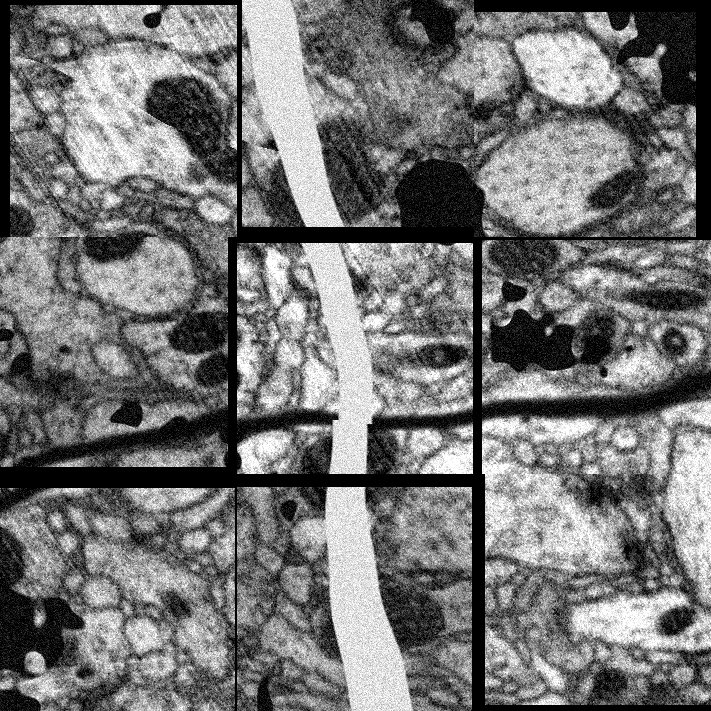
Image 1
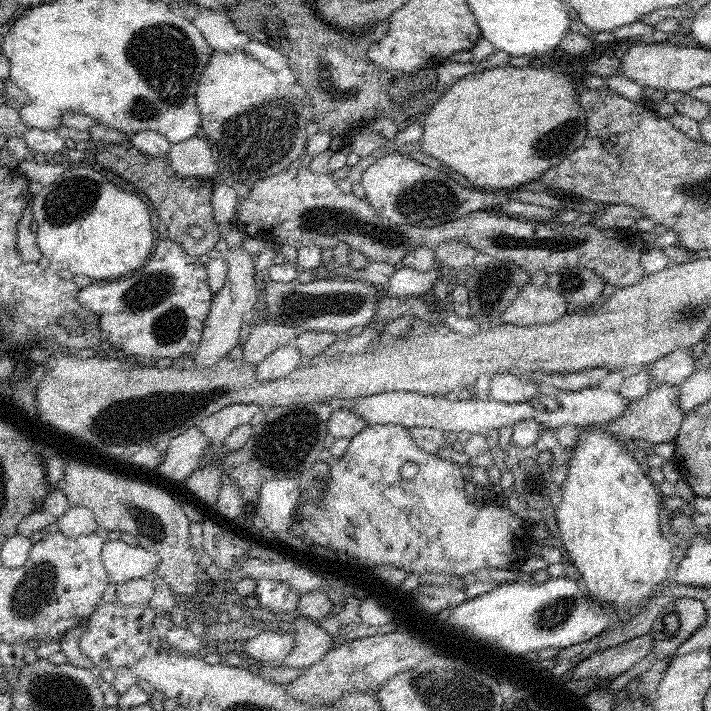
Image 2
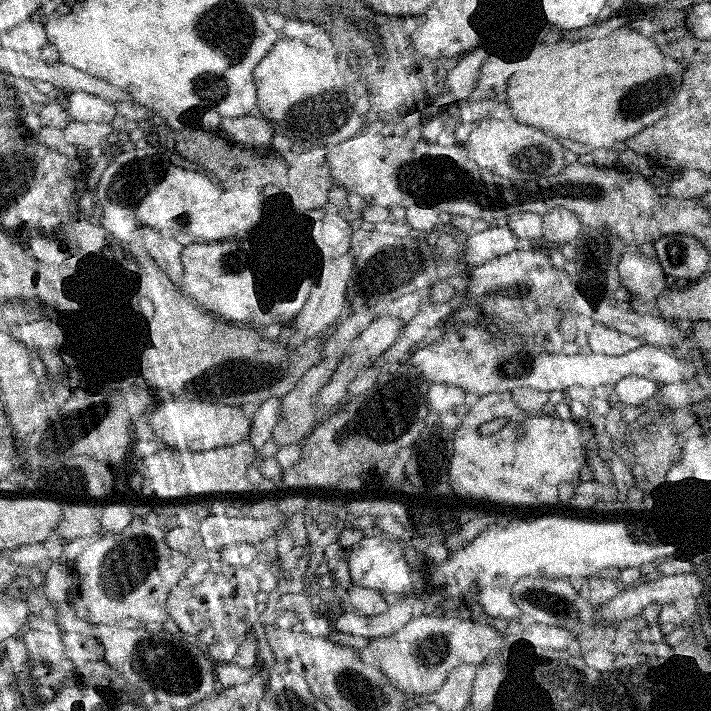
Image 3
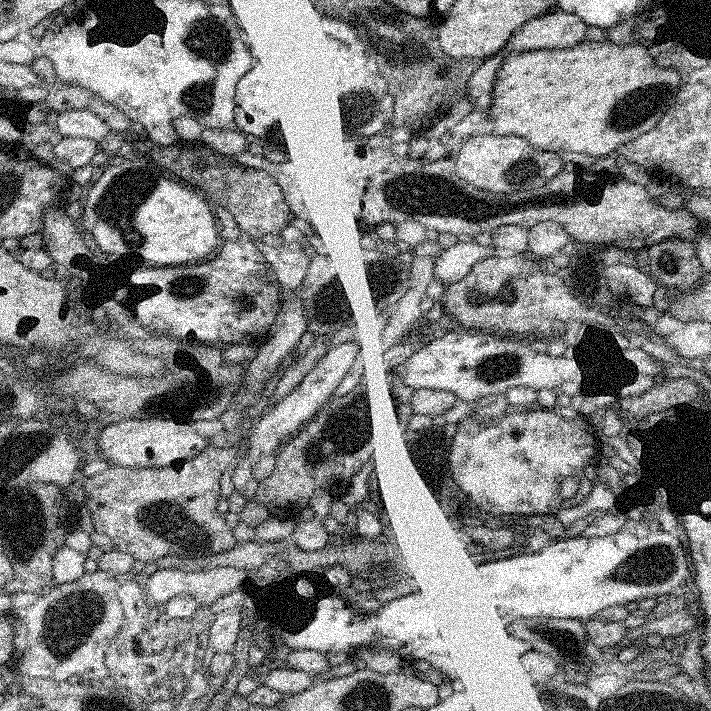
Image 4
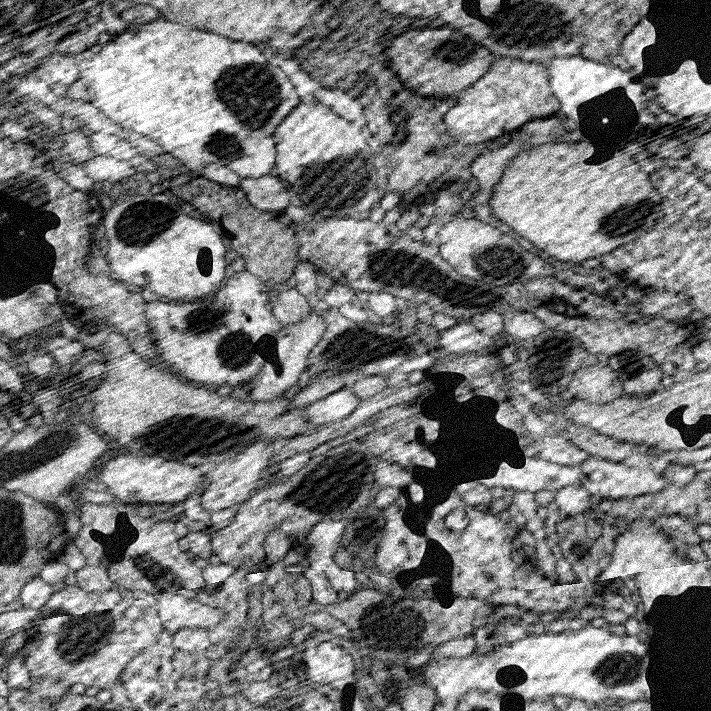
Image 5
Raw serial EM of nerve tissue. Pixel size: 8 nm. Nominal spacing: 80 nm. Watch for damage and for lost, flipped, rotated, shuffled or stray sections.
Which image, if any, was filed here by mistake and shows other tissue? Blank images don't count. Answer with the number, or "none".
none

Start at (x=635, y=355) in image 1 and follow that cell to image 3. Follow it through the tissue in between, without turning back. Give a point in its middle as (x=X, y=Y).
(x=643, y=277)

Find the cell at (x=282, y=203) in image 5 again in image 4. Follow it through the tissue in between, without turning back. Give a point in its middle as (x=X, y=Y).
(x=229, y=143)

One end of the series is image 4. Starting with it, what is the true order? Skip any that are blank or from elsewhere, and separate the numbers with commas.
4, 3, 5, 2, 1

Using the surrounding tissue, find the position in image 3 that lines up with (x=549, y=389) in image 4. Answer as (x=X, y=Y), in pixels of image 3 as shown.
(x=555, y=390)

